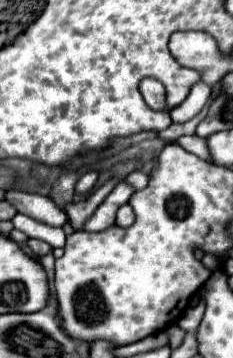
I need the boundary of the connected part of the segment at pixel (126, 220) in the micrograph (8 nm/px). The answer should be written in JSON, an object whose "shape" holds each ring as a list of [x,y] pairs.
{"shape":[[[126,203],[126,205],[122,205],[122,207],[118,209],[118,215],[116,215],[116,225],[118,225],[118,227],[130,227],[130,225],[134,223],[134,219],[136,219],[136,215],[134,215],[132,207]]]}

